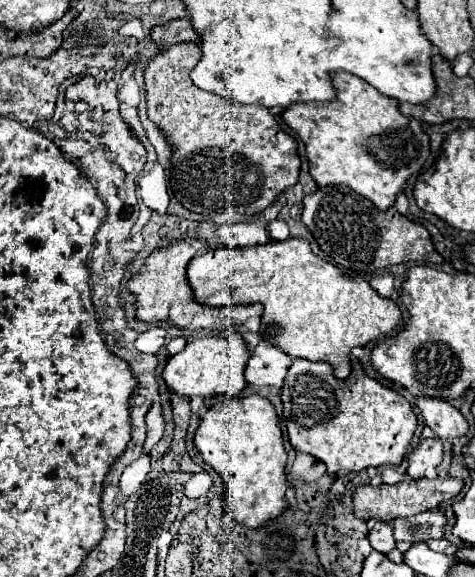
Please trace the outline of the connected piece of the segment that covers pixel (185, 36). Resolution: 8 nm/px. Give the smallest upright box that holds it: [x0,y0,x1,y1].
[150,18,200,46]

